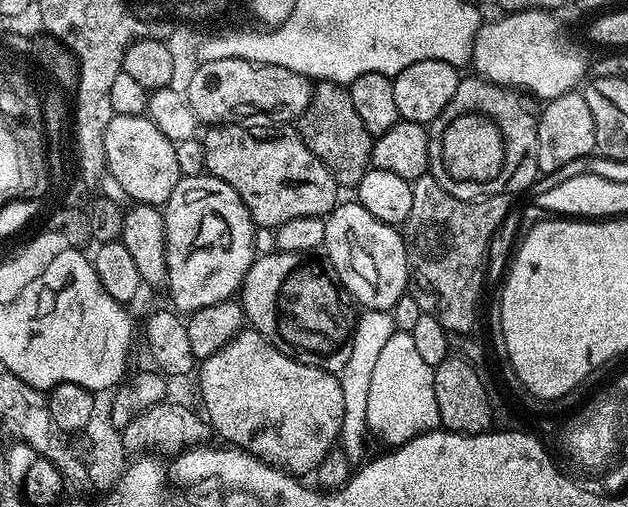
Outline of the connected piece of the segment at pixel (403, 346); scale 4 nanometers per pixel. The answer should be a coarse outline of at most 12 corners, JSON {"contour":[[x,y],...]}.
{"contour":[[411,332],[370,377],[369,430],[391,446],[440,427],[434,369]]}

